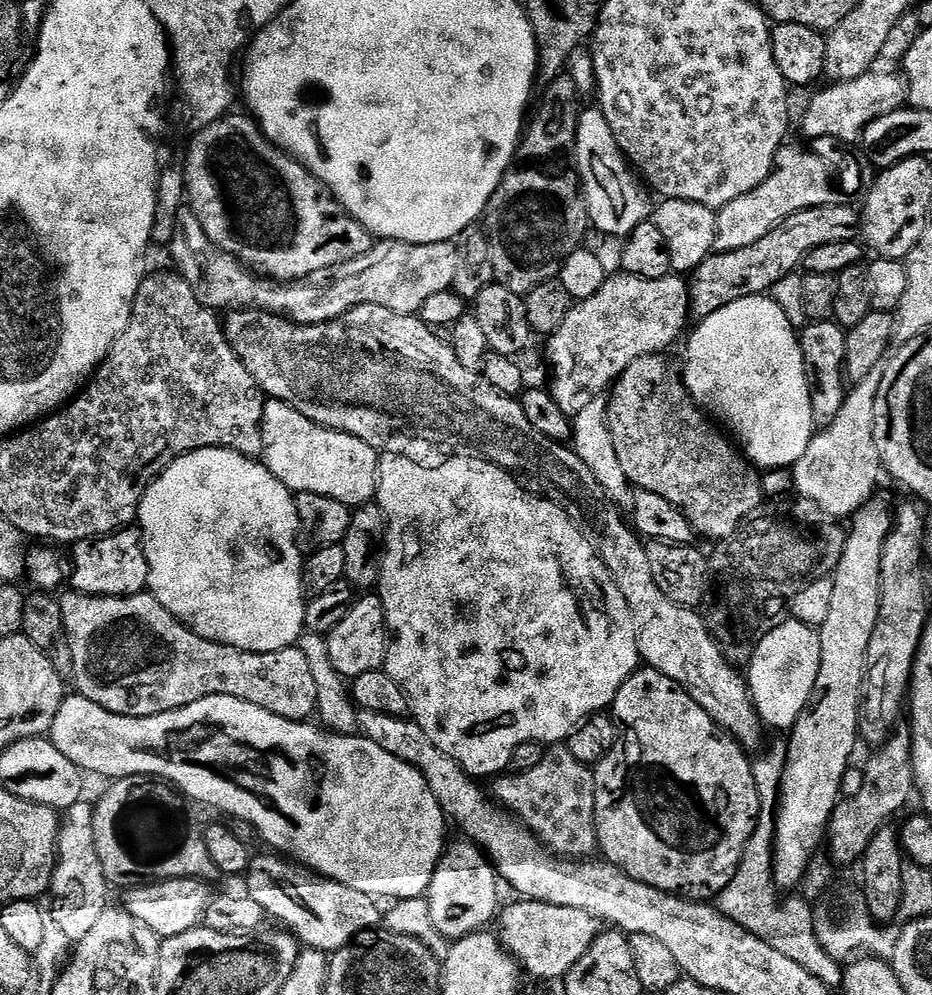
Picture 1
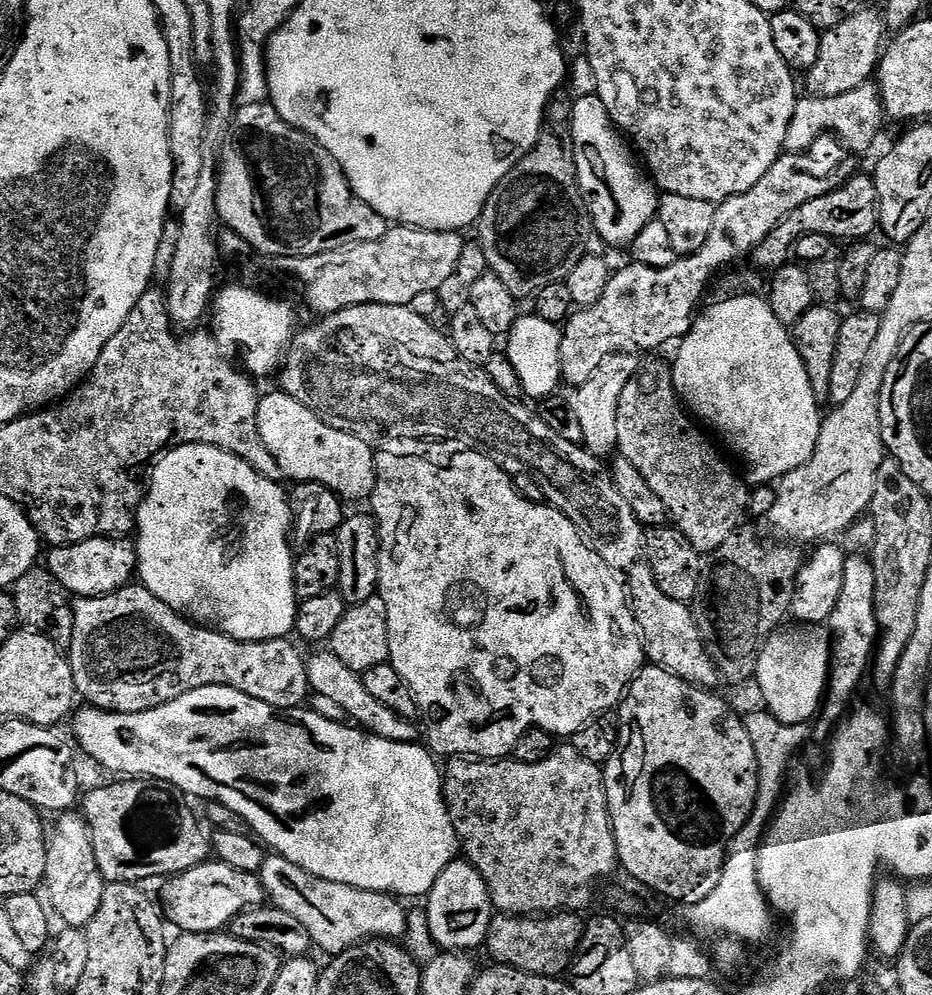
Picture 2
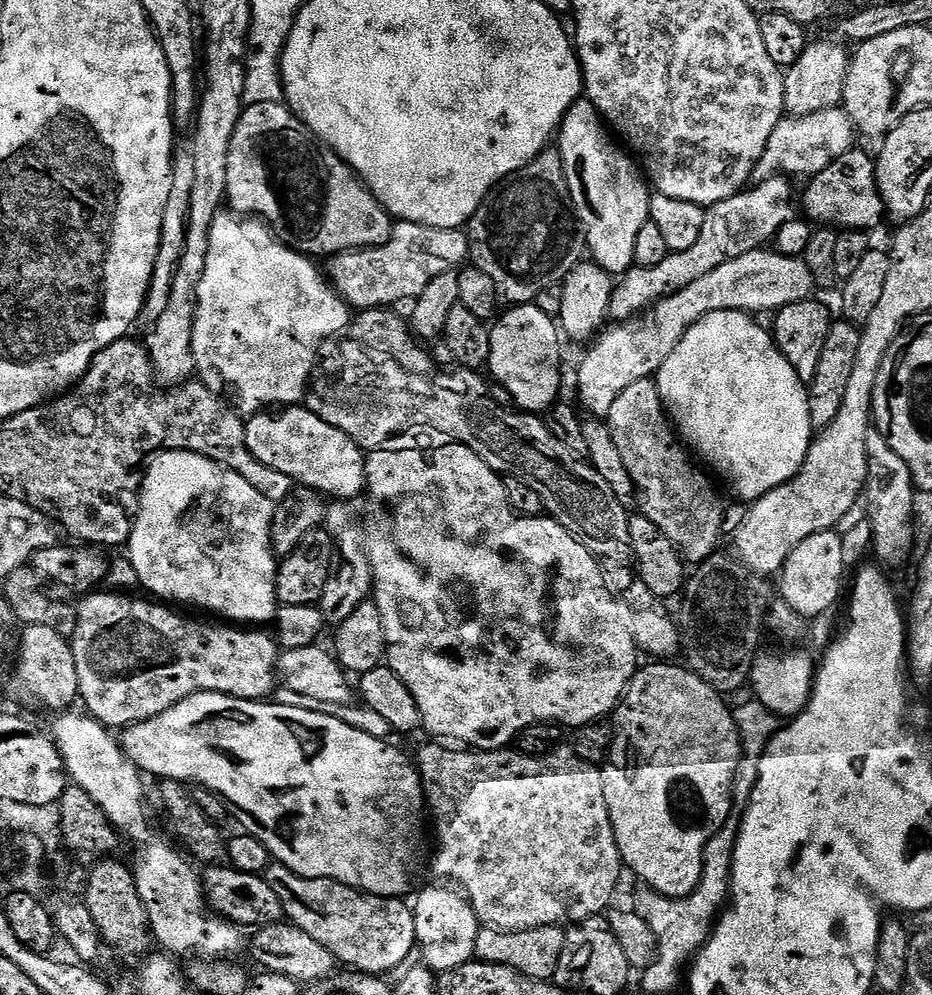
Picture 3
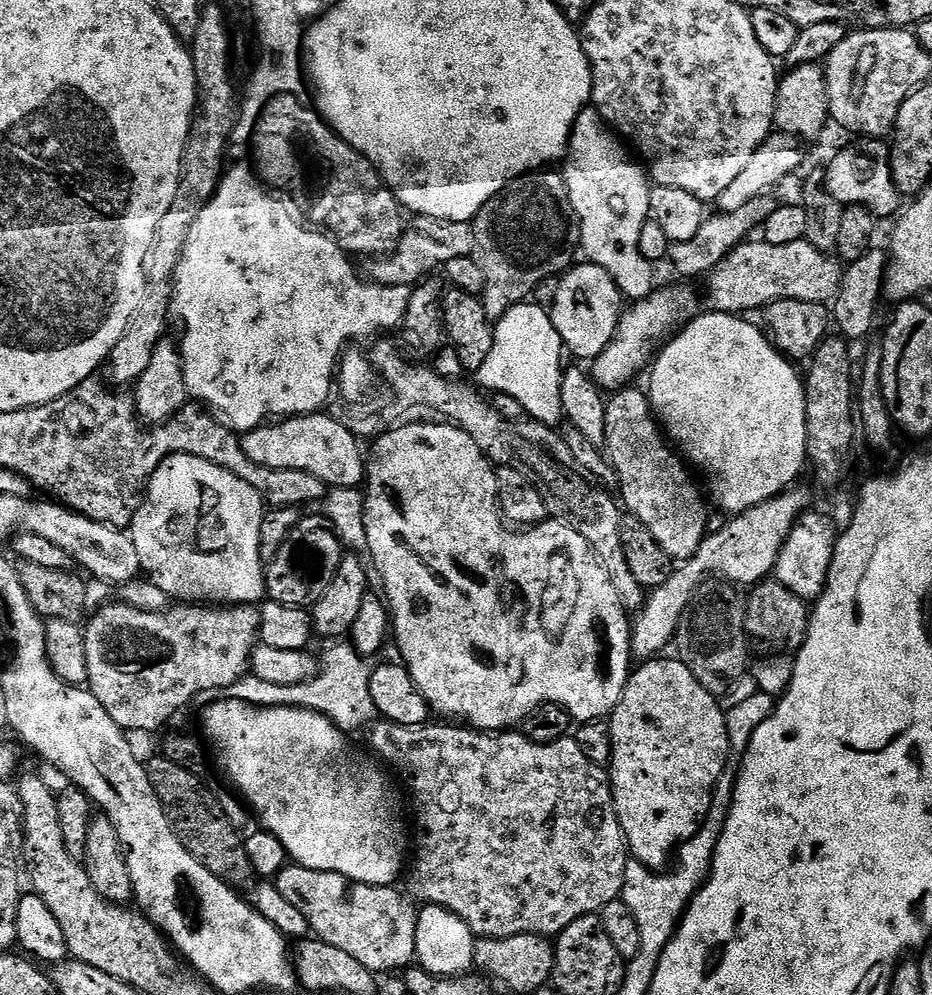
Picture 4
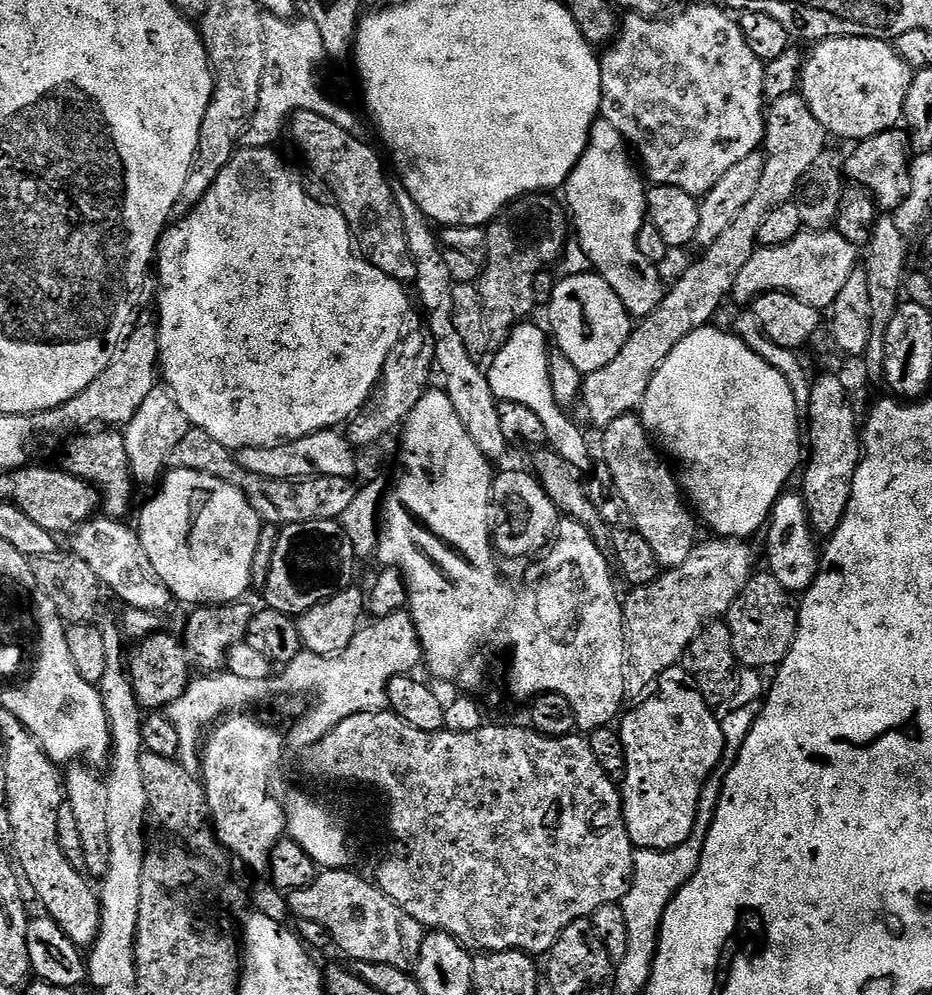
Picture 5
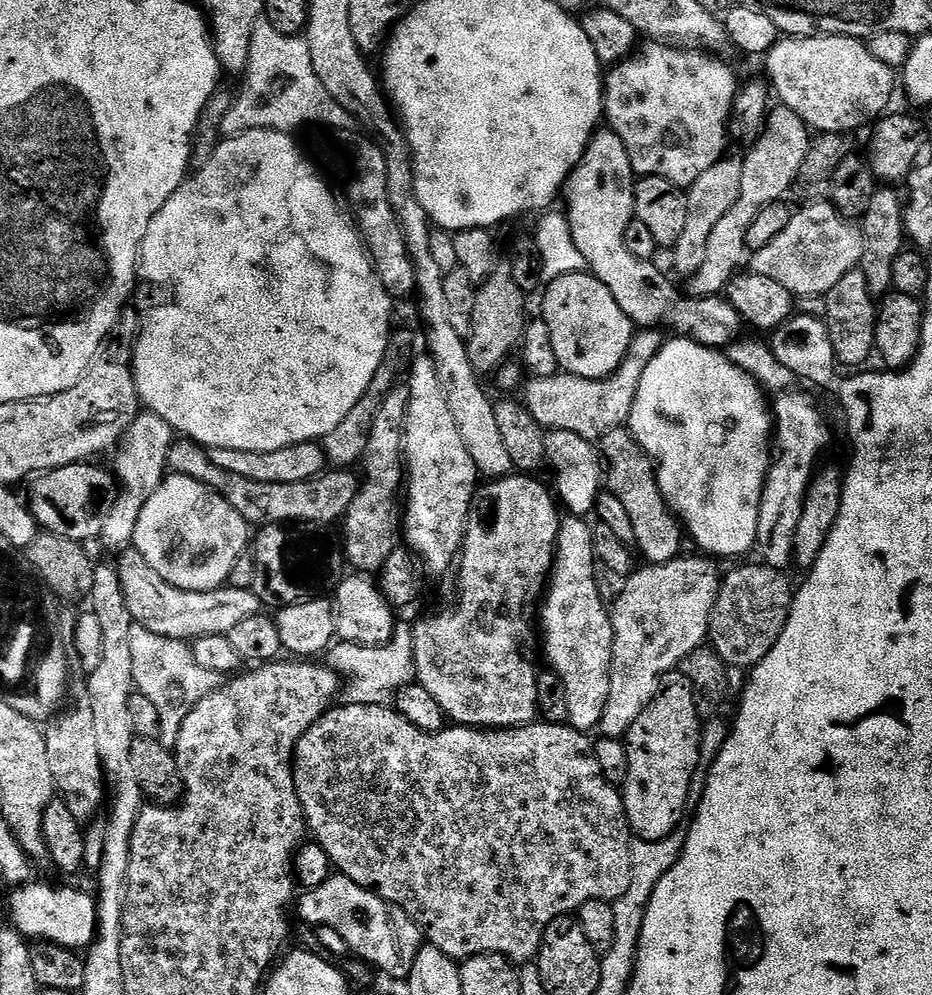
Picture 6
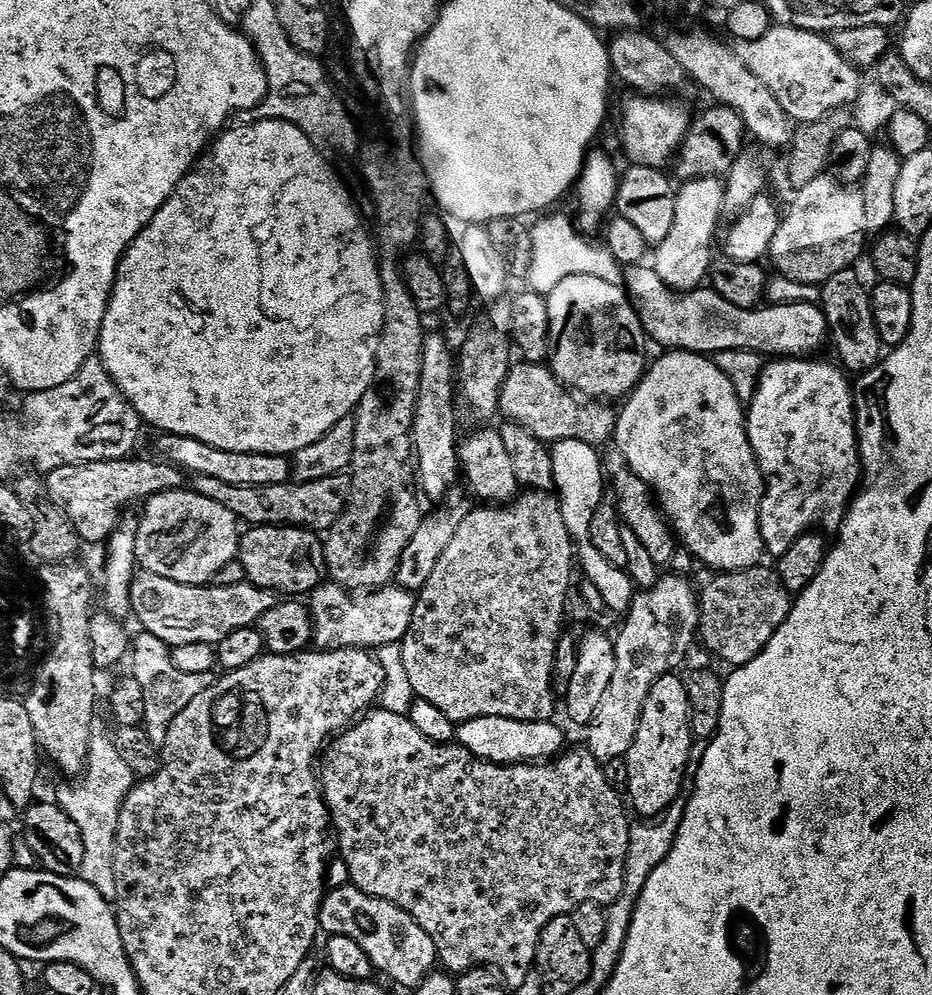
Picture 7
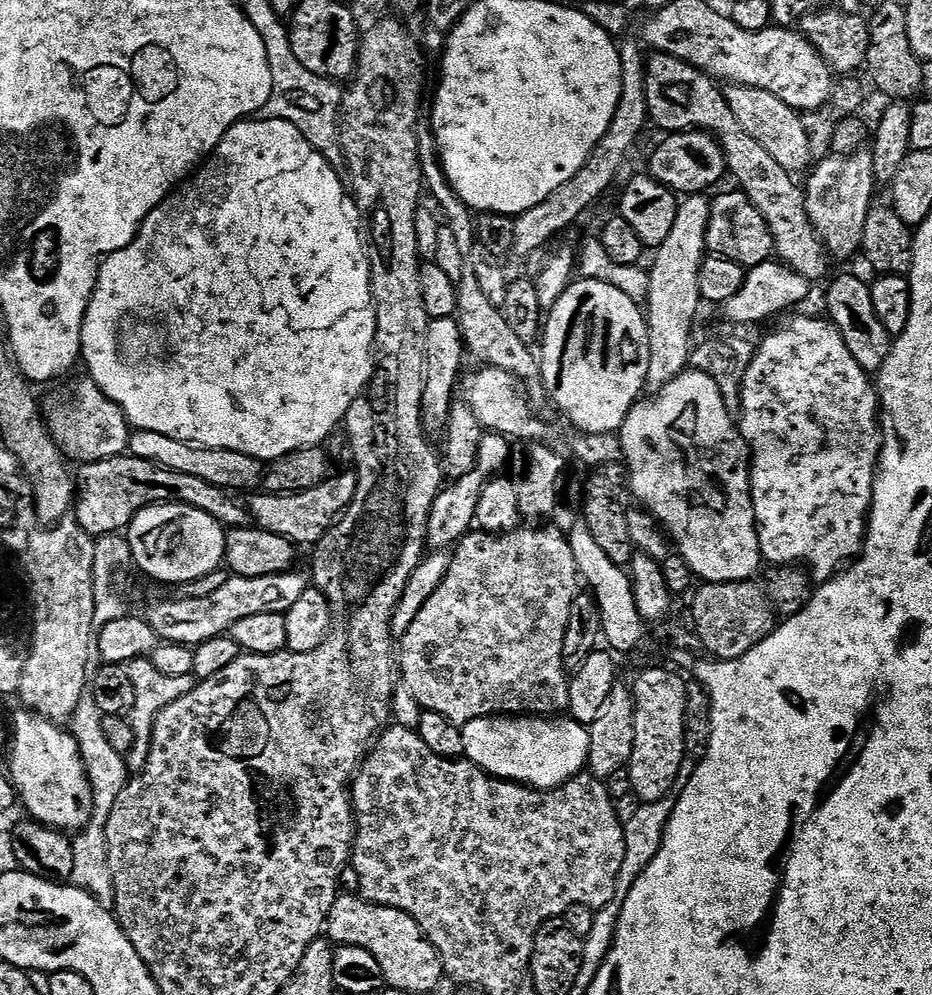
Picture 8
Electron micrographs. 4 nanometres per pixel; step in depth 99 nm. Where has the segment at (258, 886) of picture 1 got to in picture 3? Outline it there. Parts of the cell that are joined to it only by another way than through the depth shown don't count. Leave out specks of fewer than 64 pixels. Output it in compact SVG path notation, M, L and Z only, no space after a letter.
M275 862L268 865L266 878L274 889L274 894L278 894L282 901L285 917L297 928L306 930L310 938L322 942L322 946L326 946L326 950L330 950L330 954L334 954L337 961L349 969L369 974L388 974L384 972L394 971L417 947L416 913L409 905L407 908L403 904L403 899L371 896L368 892L361 892L359 888L339 884L337 880L299 876L284 864Z

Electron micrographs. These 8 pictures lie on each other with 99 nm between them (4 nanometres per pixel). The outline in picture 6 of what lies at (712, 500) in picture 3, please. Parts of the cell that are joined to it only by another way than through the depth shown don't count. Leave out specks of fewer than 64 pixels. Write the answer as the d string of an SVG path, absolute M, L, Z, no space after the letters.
M627 427L610 430L602 441L602 460L606 465L606 488L622 501L634 525L635 547L648 564L665 564L681 555L686 536L675 512L668 507L656 481L656 466L638 446Z

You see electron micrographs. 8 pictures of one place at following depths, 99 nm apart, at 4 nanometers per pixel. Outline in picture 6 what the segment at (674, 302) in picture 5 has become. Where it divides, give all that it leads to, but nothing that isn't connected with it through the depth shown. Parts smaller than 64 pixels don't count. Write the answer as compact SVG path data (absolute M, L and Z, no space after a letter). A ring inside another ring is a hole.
M776 106L768 113L764 122L764 133L756 139L755 144L747 149L748 157L743 157L742 190L738 194L738 202L730 206L726 218L721 218L718 226L710 230L710 242L706 246L706 262L698 266L693 276L687 277L687 291L697 296L719 296L732 283L732 279L745 267L749 255L746 234L750 230L750 222L758 218L762 210L771 204L779 204L784 195L793 191L802 162L806 161L813 137L808 125L794 114L794 110ZM640 330L633 335L628 351L628 357L614 370L612 376L607 376L601 380L591 380L581 376L570 376L567 374L557 374L555 376L537 376L529 379L529 384L523 385L524 396L522 403L530 411L534 419L546 430L570 432L578 434L579 437L586 438L592 443L603 441L604 436L610 430L623 427L629 418L630 410L634 406L634 398L638 398L638 382L642 382L642 374L646 374L646 366L658 354L662 343L661 333L656 330Z

